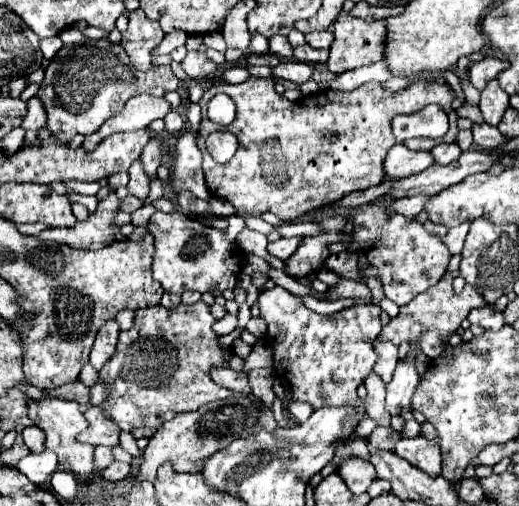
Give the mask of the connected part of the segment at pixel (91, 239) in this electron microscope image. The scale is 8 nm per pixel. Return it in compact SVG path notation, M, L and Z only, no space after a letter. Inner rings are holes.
M110 191L86 221L78 221L70 229L46 229L38 237L42 241L64 241L72 249L100 249L114 241L114 233L118 231L118 227L110 227L110 221L118 211L120 199L114 191Z

